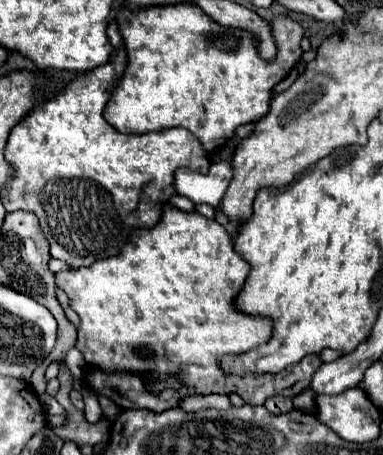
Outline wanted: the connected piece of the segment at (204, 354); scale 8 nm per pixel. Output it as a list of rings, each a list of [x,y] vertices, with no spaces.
[[[165,205],[161,221],[151,231],[133,231],[129,243],[121,249],[117,257],[109,257],[93,263],[91,267],[79,267],[61,271],[55,275],[57,285],[67,293],[71,309],[79,315],[79,339],[75,347],[83,353],[83,359],[105,371],[139,371],[149,373],[147,377],[155,383],[157,391],[179,389],[189,381],[191,395],[209,393],[237,393],[249,405],[263,405],[267,397],[283,395],[297,397],[313,373],[323,365],[319,355],[307,355],[297,365],[283,369],[275,375],[247,373],[247,375],[227,375],[219,359],[223,355],[243,355],[247,351],[265,345],[273,335],[273,319],[261,315],[243,315],[237,309],[237,297],[251,273],[251,265],[235,253],[233,241],[227,231],[215,221],[207,219],[195,211],[185,213],[177,207]]]

